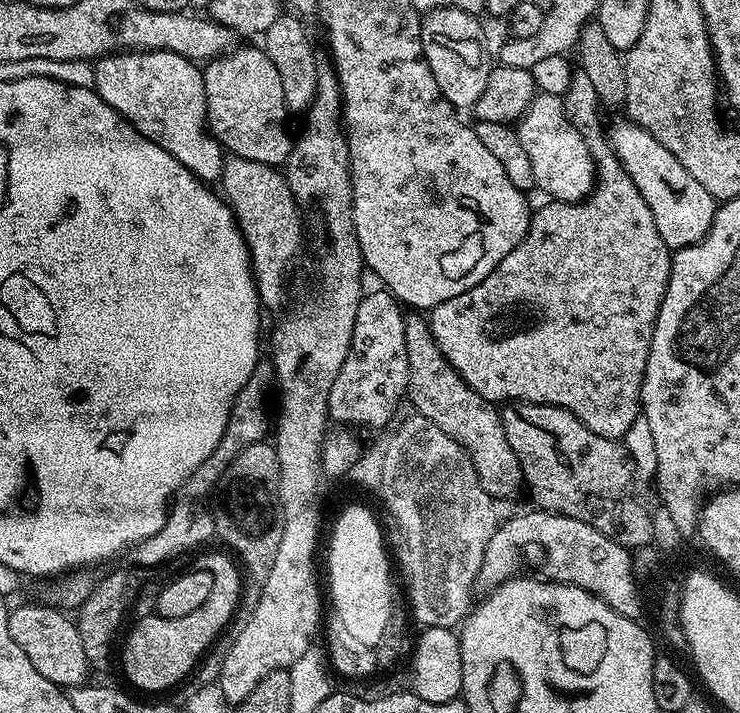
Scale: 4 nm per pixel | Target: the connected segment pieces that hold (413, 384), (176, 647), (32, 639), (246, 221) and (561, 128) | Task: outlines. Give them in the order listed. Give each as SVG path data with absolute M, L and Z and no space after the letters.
M408 314L404 317L406 330L406 362L408 363L407 399L417 413L425 416L438 430L450 434L454 442L458 442L467 450L478 478L484 484L489 496L497 501L521 491L524 475L518 462L518 454L510 450L510 442L506 442L506 430L500 421L500 413L493 401L482 398L469 386L446 362L442 350L438 350L438 342L430 330L427 319L420 314Z
M231 555L228 556L218 557L216 565L211 565L214 586L198 610L186 614L186 618L152 615L133 623L133 628L124 640L124 676L134 687L144 692L164 692L172 687L175 689L189 679L190 673L208 650L220 640L223 628L231 620L233 622L240 606L242 572L237 561Z
M44 602L39 603L20 604L17 608L15 605L9 611L10 638L18 642L26 658L30 658L30 666L34 666L34 670L38 670L42 678L50 678L50 682L65 690L87 685L90 667L86 653L82 650L75 619L67 611Z
M229 155L224 161L224 169L218 181L219 187L224 187L224 192L222 191L223 199L228 201L228 206L232 210L233 216L236 218L236 226L239 228L240 233L244 235L244 241L248 246L248 257L252 259L252 278L256 281L256 293L260 295L260 303L265 309L268 308L280 308L285 307L284 304L284 287L288 284L288 271L292 268L292 263L296 260L296 255L300 252L300 247L304 244L304 220L300 217L300 212L302 212L301 205L296 203L294 194L290 190L288 185L288 177L279 167L273 166L271 164L263 164L262 162L250 162L246 158L238 158L237 156Z
M540 92L532 100L531 106L520 115L519 120L515 121L514 127L518 142L522 142L522 147L530 158L530 166L534 169L536 188L544 191L545 197L553 200L582 200L589 196L596 183L596 163L592 160L586 142L567 117L563 96Z

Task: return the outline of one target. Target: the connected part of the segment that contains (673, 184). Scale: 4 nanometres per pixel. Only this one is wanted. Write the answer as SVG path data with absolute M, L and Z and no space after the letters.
M628 118L616 121L607 127L607 138L614 154L622 162L626 174L634 178L634 186L638 186L638 194L646 198L646 206L650 206L650 214L654 214L654 226L658 226L658 234L662 234L662 242L670 250L685 248L696 244L712 228L716 217L718 202L706 190L706 186L698 183L690 170L658 142L649 131Z

